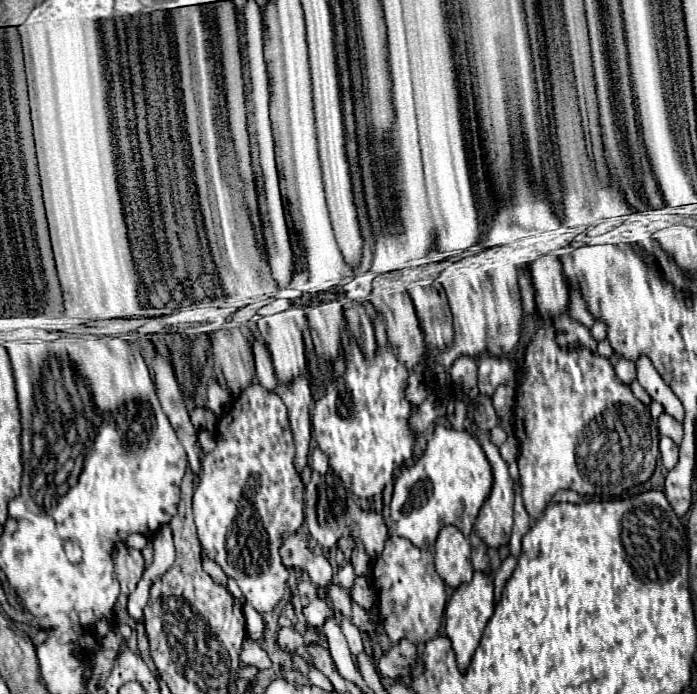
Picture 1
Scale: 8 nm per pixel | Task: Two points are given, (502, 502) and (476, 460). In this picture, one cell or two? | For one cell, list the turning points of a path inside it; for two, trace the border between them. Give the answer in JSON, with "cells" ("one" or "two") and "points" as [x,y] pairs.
{"cells":"two","points":[[474,530],[473,527],[475,526],[478,514],[484,502],[488,499],[493,486],[493,472],[490,461],[486,458],[484,449],[475,434]]}

